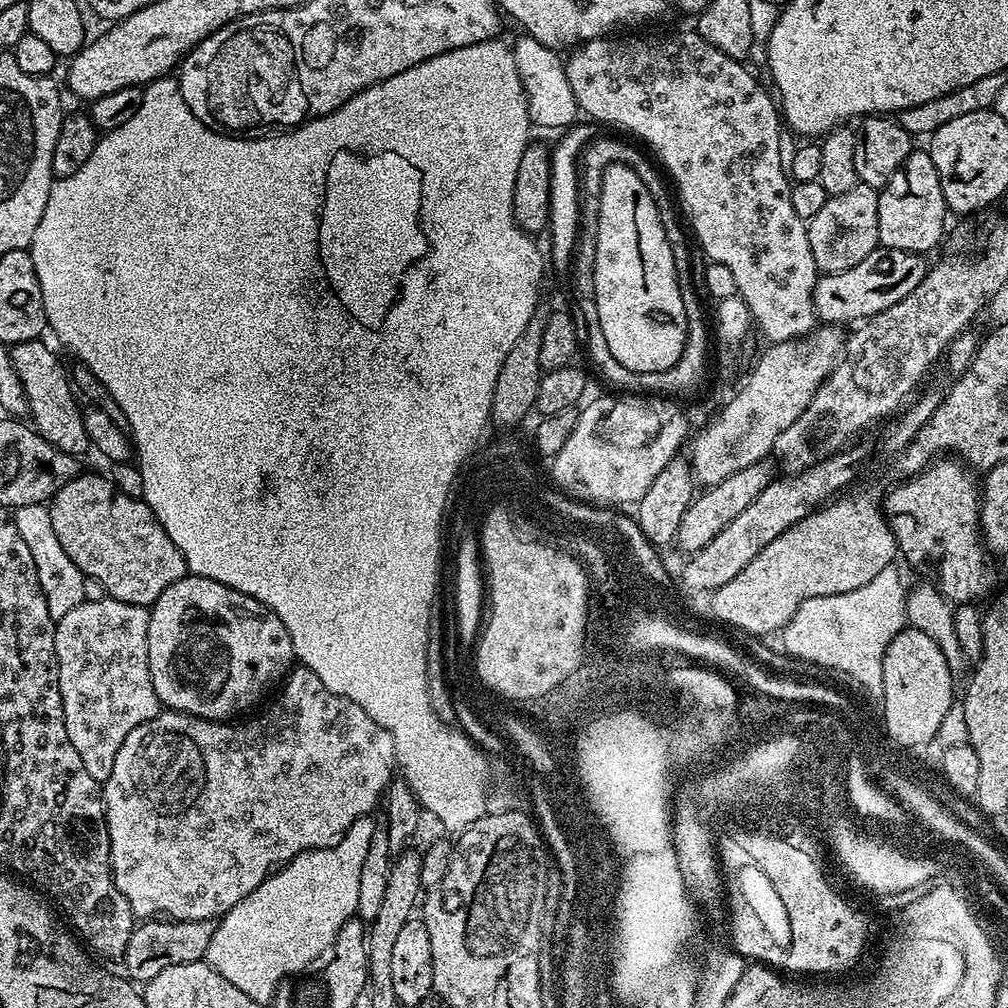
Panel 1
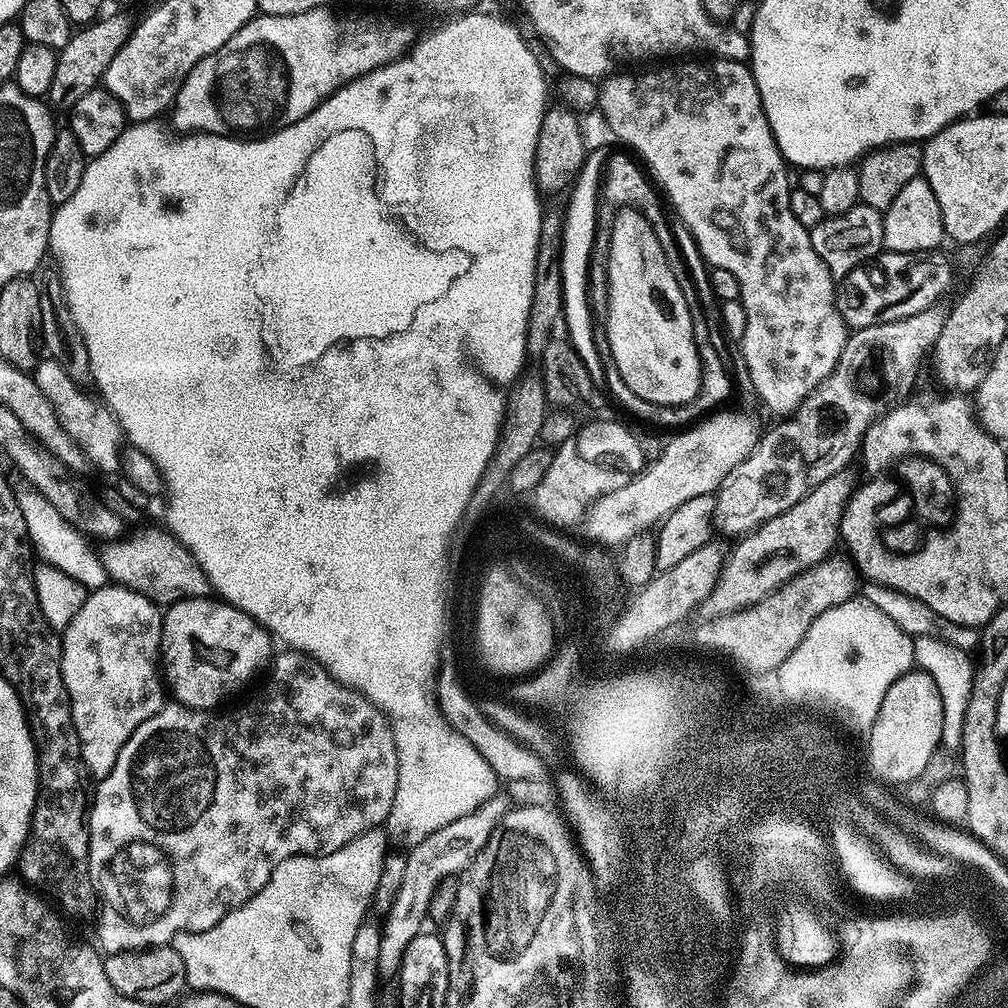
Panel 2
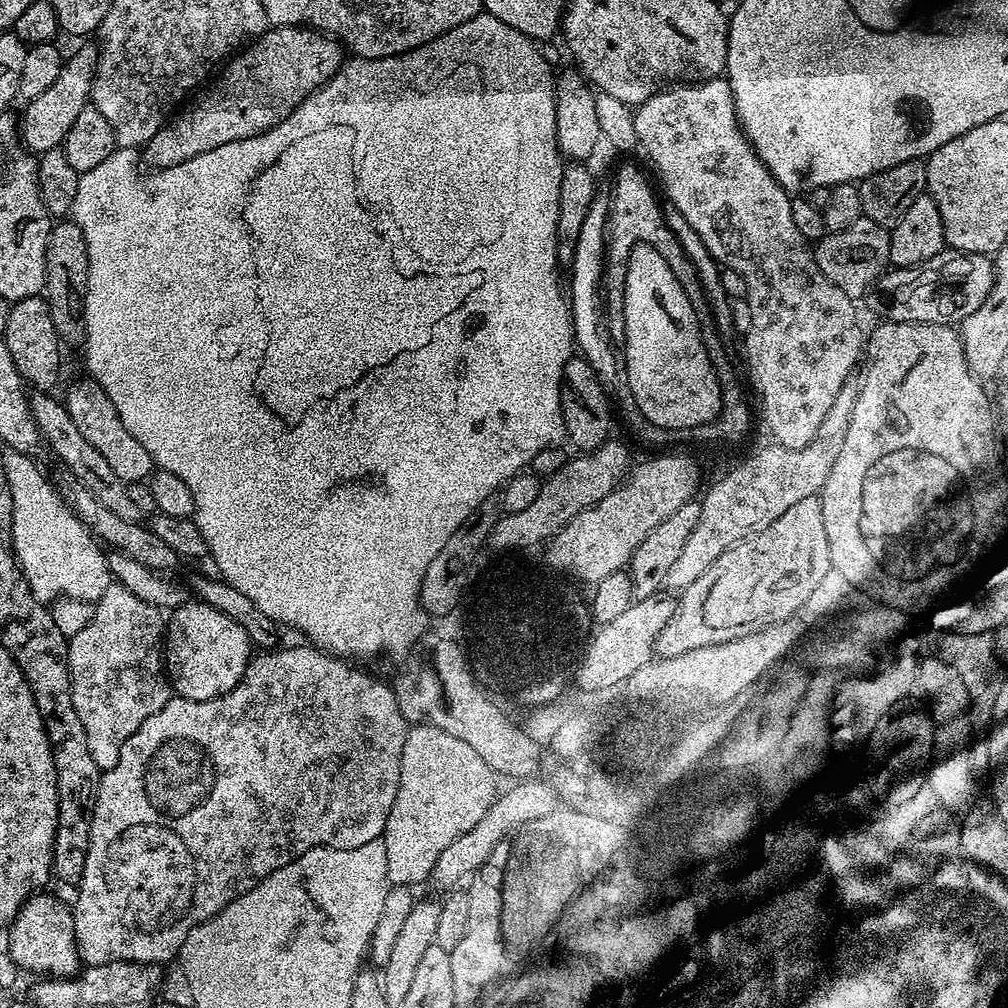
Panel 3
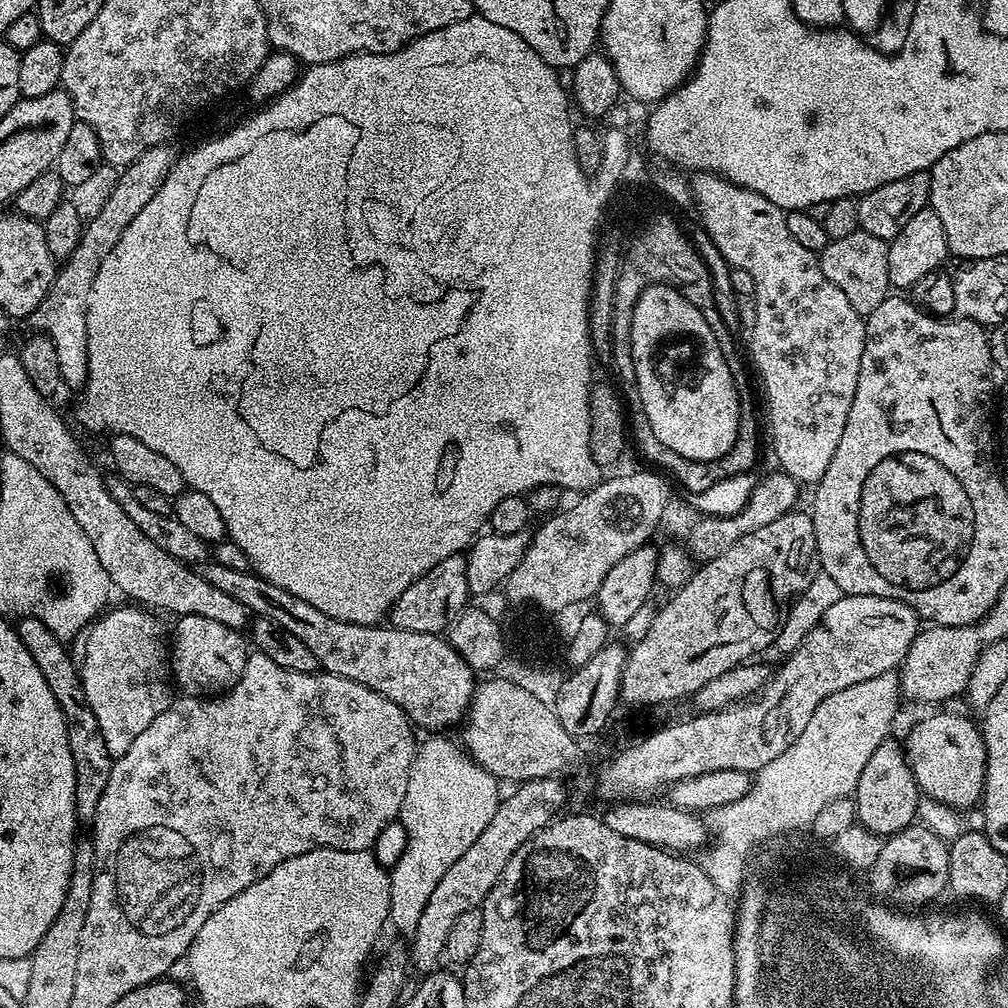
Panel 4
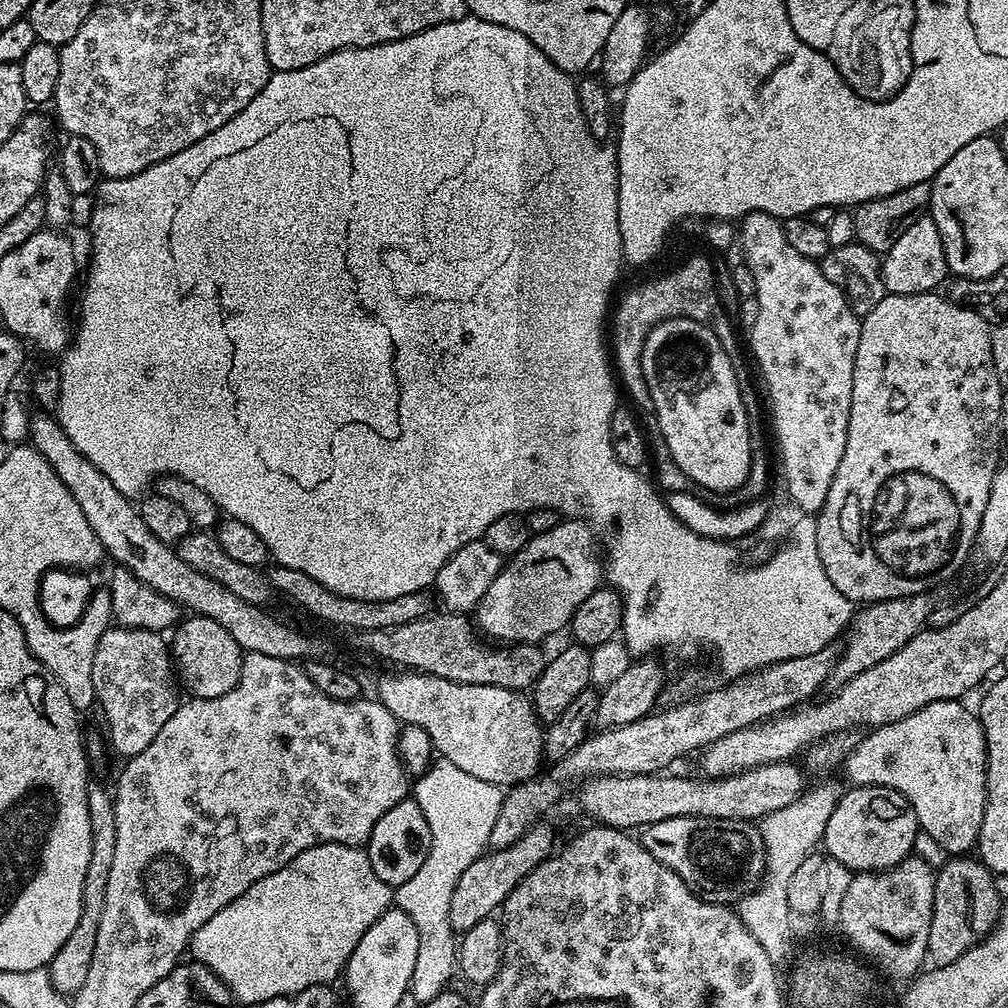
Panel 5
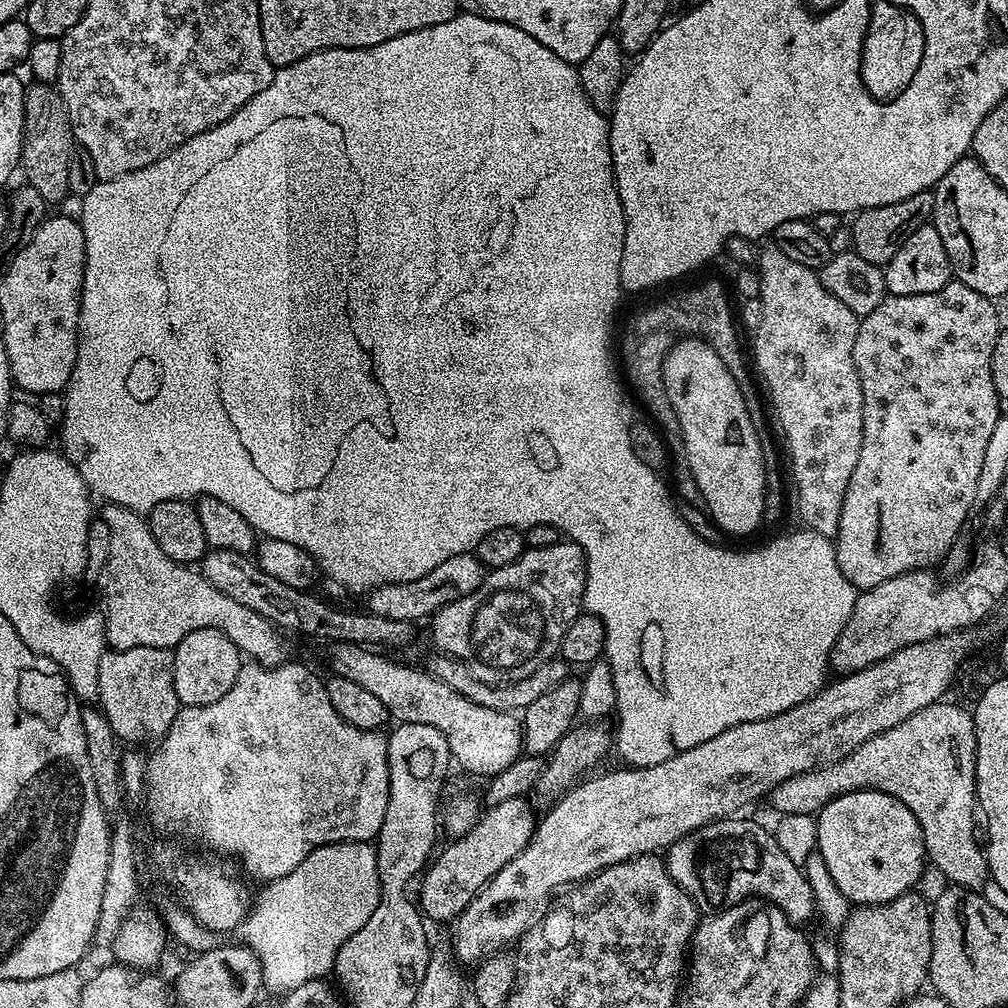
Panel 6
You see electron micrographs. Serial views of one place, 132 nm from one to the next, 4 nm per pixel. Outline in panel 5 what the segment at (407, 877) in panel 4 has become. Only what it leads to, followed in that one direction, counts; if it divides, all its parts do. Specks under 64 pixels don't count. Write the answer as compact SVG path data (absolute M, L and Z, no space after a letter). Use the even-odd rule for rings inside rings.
M443 758L429 764L415 781L414 798L422 814L426 814L426 826L430 826L430 854L426 854L426 862L422 862L414 878L395 885L394 904L407 914L418 934L418 956L410 989L417 1005L423 1006L445 991L451 985L448 983L452 975L457 975L458 940L450 926L450 898L462 870L489 847L490 830L498 822L505 795L501 785L482 782L482 778L466 774L466 770Z

